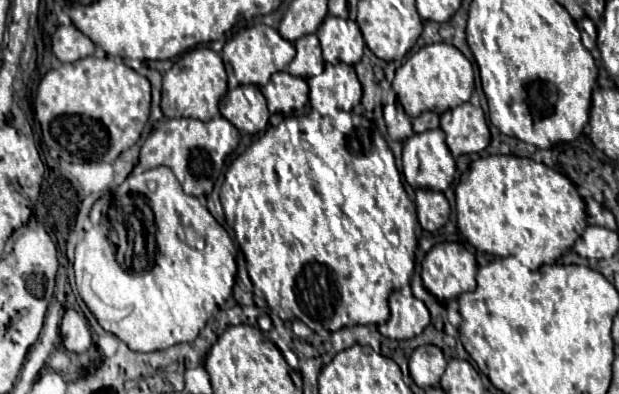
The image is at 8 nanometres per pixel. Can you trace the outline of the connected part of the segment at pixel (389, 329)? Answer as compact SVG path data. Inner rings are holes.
M393 292L389 296L389 308L391 316L379 326L379 332L391 340L409 340L421 334L429 324L427 306L413 296L405 298L401 292Z

